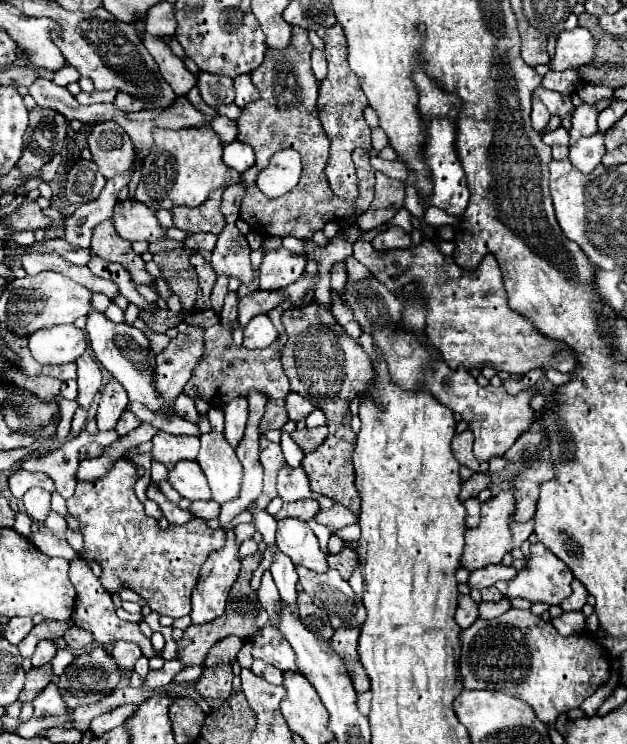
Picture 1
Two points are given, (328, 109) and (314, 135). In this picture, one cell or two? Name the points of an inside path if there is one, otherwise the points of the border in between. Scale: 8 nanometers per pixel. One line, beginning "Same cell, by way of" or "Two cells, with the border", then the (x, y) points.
Two cells, with the border (320, 82), (317, 109), (323, 129), (330, 139), (330, 154), (328, 154), (327, 166), (325, 167), (330, 188)

